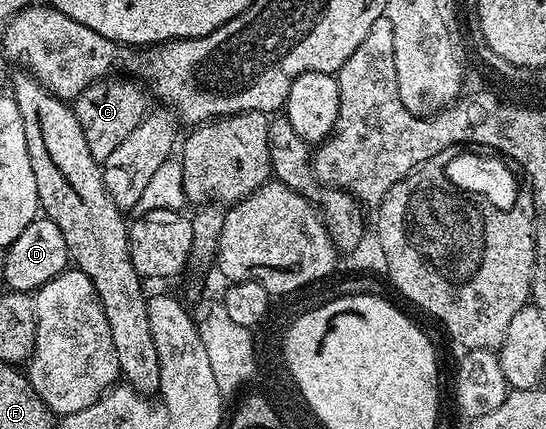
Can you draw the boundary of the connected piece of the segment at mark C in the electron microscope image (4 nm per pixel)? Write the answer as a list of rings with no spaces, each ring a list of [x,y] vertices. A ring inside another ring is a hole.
[[[116,79],[95,80],[93,84],[86,86],[74,101],[74,111],[78,118],[78,126],[82,126],[86,136],[86,146],[90,146],[93,158],[101,162],[110,158],[110,154],[114,154],[118,146],[122,146],[122,138],[126,138],[126,134],[140,124],[150,106],[145,89],[135,79]]]

